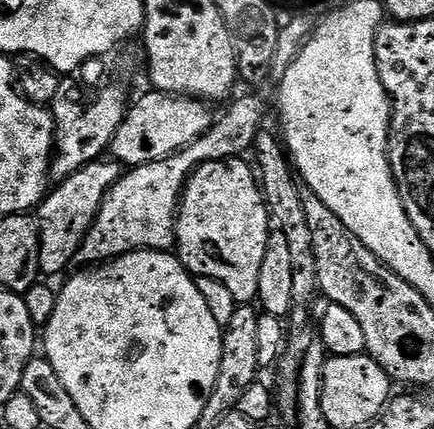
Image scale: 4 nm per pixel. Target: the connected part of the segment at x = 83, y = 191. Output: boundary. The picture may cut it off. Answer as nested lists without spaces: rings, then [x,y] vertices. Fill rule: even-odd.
[[[102,159],[94,164],[86,165],[77,173],[64,178],[61,185],[52,190],[36,210],[35,217],[41,230],[39,243],[39,267],[44,276],[53,277],[61,273],[72,261],[78,260],[81,244],[91,231],[101,211],[110,189],[121,180],[123,169],[112,159]]]

